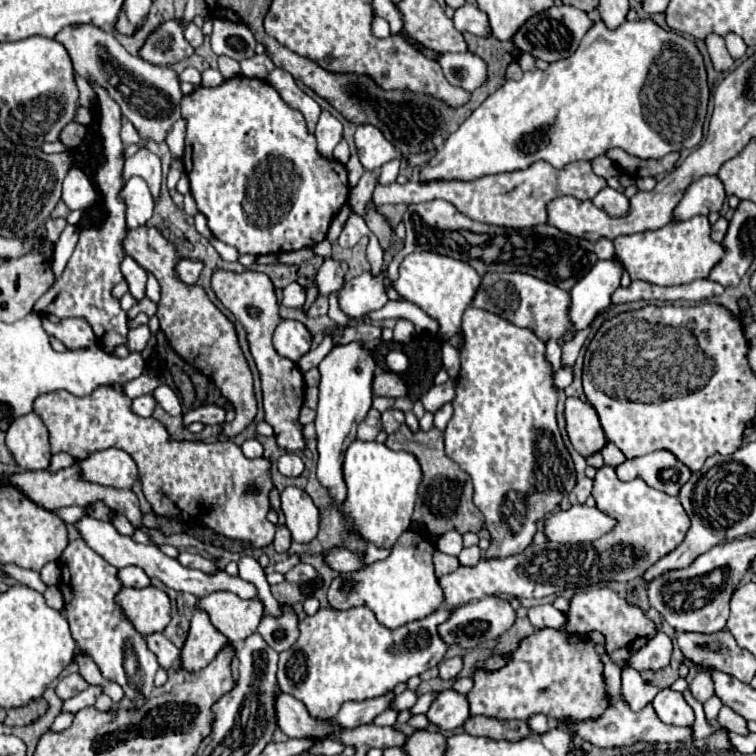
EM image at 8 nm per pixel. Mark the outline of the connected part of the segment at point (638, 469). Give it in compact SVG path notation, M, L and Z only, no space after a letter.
M653 451L643 457L625 461L615 469L621 481L643 479L649 487L667 495L679 495L681 487L689 481L691 471L669 451Z

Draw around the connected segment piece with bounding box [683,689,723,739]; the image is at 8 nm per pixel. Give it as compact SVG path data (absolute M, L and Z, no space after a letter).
M689 689L683 693L685 695L685 699L687 699L687 703L693 707L693 711L695 711L695 723L693 723L693 737L695 739L705 739L705 737L709 737L709 735L713 735L713 733L717 733L719 729L723 729L719 723L715 725L715 723L709 723L707 719L705 719L705 711L703 711L703 705L689 693Z

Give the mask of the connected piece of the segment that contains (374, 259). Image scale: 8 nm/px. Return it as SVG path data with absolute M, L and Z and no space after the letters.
M369 233L369 247L367 247L367 259L371 261L371 273L379 275L383 265L383 249L373 233Z

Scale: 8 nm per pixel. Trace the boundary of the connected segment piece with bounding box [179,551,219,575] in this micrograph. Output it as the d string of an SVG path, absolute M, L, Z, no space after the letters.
M189 551L181 553L181 555L179 555L179 561L181 561L183 567L199 569L199 571L203 571L203 573L207 573L207 575L213 575L213 573L219 571L219 567L217 567L211 559L201 557L201 555L195 555L195 553L189 553Z

